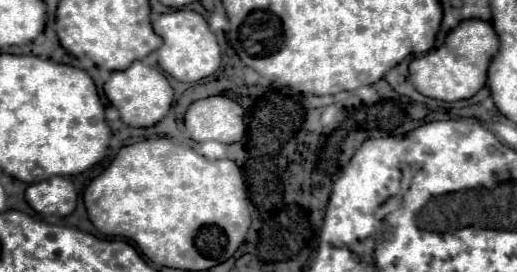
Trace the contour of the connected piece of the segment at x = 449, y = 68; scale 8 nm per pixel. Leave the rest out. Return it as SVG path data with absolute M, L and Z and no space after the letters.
M481 19L461 21L455 31L447 35L447 41L441 49L429 51L415 57L409 63L409 79L415 89L431 99L439 101L459 101L473 97L487 81L487 65L499 49L499 37L491 23Z

